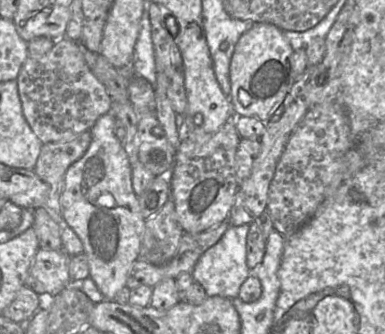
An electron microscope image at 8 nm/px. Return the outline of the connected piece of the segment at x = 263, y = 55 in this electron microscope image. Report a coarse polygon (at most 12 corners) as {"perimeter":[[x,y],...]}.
{"perimeter":[[255,22],[229,69],[235,116],[264,123],[296,82],[284,32]]}

